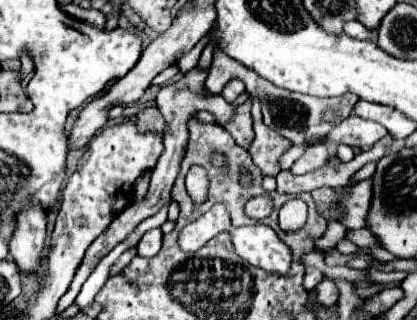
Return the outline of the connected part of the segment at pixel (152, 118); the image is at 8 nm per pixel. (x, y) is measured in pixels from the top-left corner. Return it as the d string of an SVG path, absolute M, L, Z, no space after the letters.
M148 106L144 110L140 110L136 114L136 120L134 120L136 128L140 128L140 132L148 130L148 132L158 132L162 134L164 132L164 116L160 116L160 110L156 106Z

